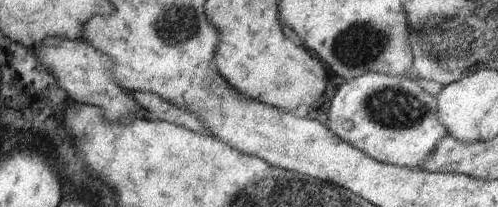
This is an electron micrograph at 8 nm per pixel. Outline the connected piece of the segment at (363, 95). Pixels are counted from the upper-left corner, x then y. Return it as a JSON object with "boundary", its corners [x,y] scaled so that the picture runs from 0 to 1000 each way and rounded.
{"boundary":[[[733,353],[695,386],[679,415],[679,435],[665,473],[651,599],[657,628],[673,647],[677,667],[691,676],[757,783],[829,812],[859,768],[876,686],[896,652],[894,614],[878,589],[873,507],[869,464],[853,449],[825,382],[773,367],[761,353]]]}

